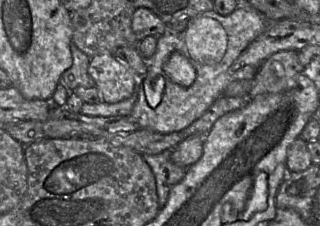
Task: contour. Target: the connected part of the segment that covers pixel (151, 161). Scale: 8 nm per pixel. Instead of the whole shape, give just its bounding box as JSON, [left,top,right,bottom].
[141,151,187,209]

